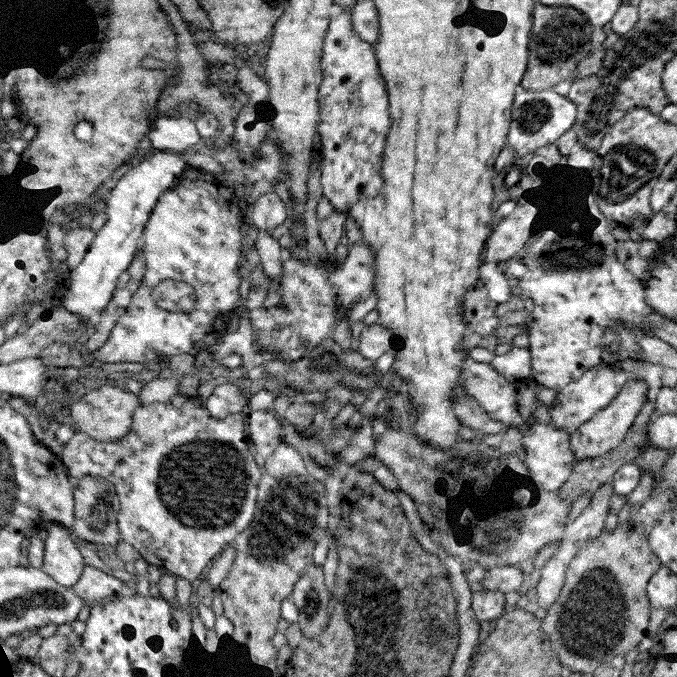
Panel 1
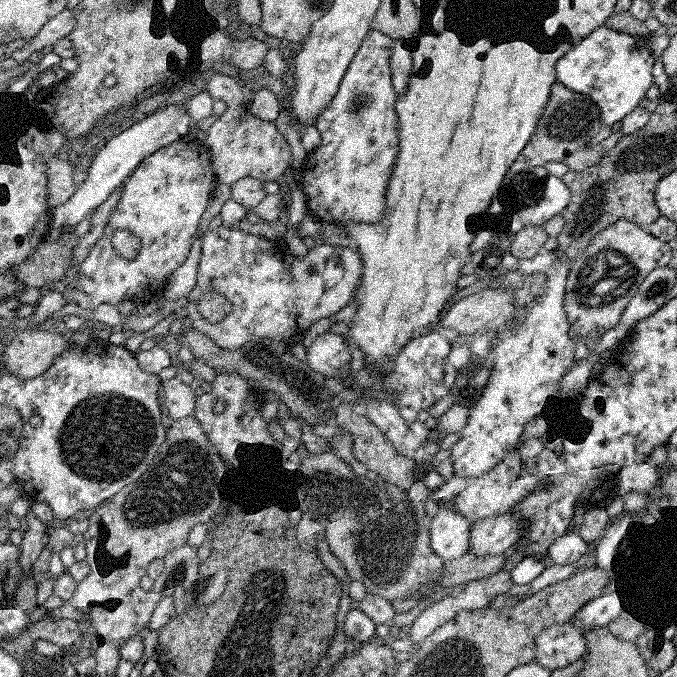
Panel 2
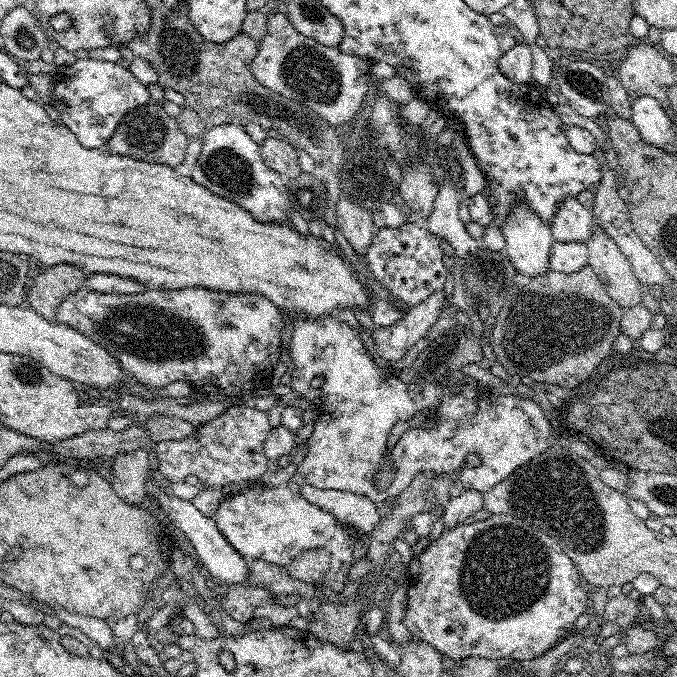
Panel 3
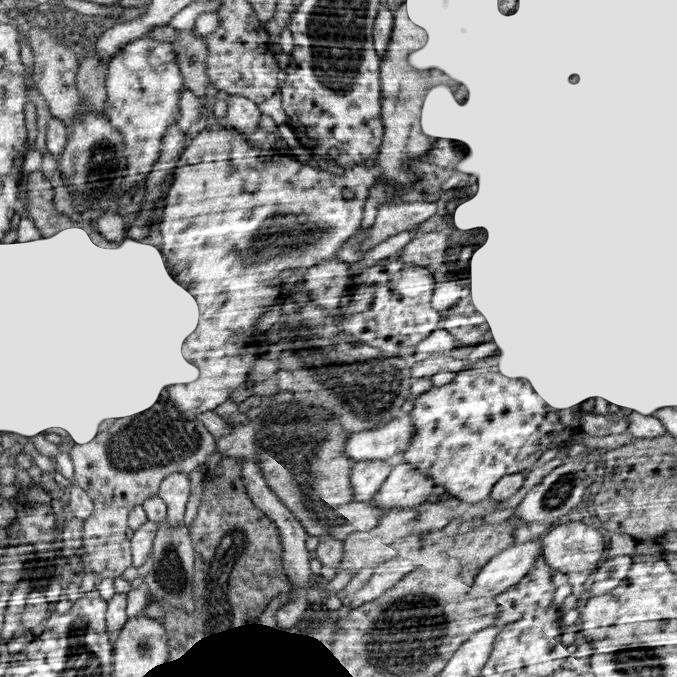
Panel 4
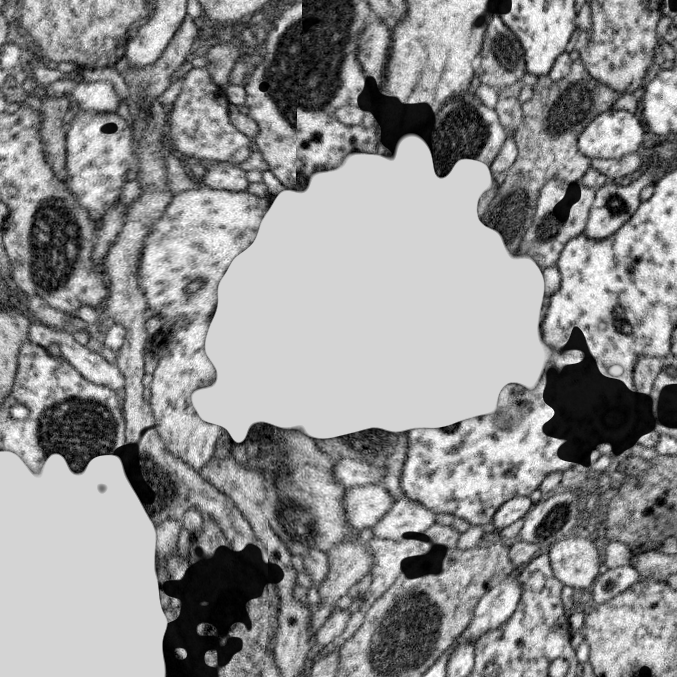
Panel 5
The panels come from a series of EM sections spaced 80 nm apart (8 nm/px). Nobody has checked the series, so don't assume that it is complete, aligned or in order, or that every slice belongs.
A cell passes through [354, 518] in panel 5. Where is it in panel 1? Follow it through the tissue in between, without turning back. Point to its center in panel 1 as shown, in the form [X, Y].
[550, 461]

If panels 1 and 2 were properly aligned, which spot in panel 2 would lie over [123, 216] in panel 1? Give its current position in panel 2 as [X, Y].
[107, 168]

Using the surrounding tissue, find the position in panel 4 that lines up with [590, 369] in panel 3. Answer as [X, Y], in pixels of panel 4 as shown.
[286, 506]

